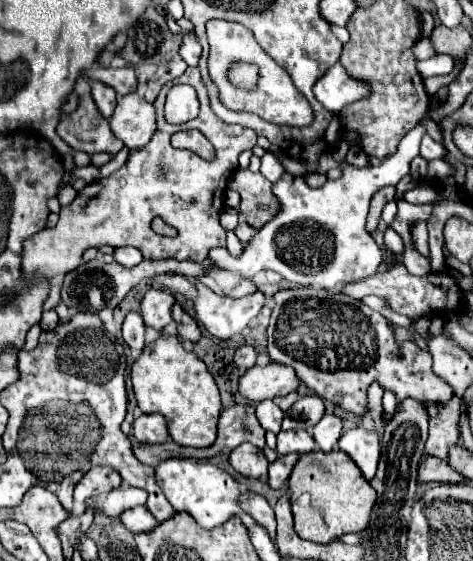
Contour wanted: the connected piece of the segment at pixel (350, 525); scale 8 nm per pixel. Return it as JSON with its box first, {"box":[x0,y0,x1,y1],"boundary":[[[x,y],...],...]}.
{"box":[290,452,376,544],"boundary":[[[308,452],[300,456],[290,476],[290,500],[296,534],[316,544],[330,544],[344,534],[368,528],[376,490],[346,452]]]}

